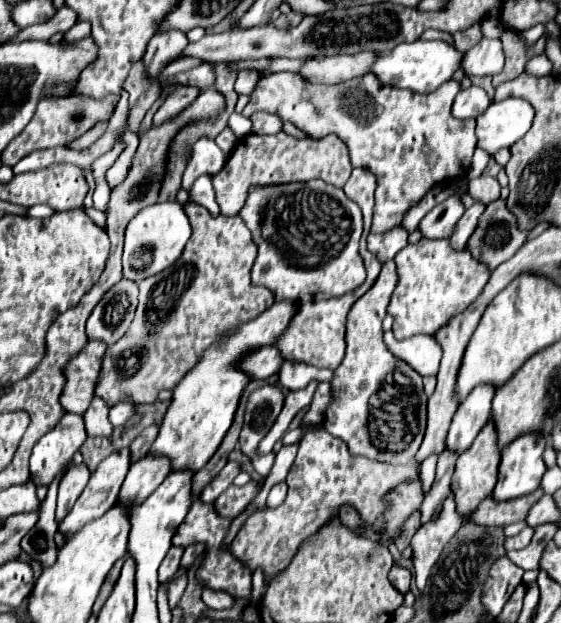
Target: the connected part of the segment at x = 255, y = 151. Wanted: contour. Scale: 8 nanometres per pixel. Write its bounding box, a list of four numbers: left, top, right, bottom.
[212,132,352,216]

